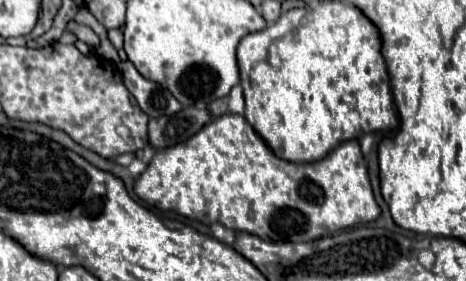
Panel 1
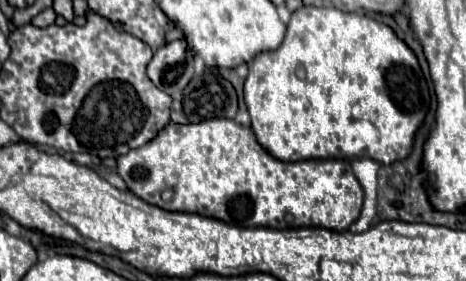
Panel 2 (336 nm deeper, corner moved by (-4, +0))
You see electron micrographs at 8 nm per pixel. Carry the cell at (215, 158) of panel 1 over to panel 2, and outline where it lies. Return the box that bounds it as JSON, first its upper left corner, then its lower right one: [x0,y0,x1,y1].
[117,118,363,232]

